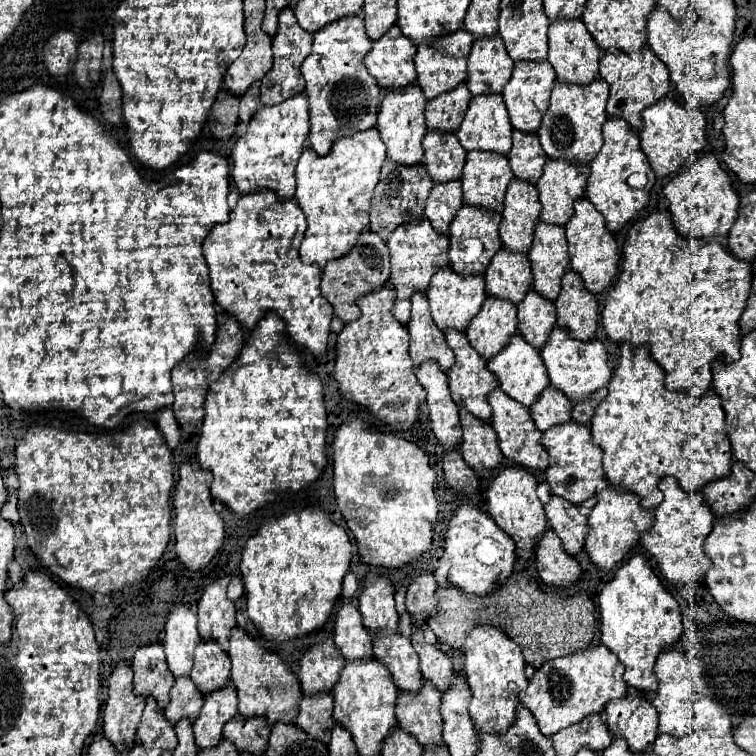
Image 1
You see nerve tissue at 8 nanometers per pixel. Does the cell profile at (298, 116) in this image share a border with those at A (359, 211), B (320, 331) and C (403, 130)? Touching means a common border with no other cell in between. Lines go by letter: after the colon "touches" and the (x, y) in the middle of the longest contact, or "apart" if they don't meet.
A: touches (294, 170)
B: touches (269, 189)
C: apart

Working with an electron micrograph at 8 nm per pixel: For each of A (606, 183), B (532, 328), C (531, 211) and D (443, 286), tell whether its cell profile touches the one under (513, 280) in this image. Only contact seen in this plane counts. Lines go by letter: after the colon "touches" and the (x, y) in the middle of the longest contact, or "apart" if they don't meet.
A: apart
B: touches (525, 294)
C: touches (513, 251)
D: touches (484, 284)

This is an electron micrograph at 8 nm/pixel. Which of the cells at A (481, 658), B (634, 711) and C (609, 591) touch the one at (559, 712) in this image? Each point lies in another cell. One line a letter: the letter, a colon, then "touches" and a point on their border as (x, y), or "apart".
A: touches (521, 690)
B: touches (614, 698)
C: touches (619, 661)

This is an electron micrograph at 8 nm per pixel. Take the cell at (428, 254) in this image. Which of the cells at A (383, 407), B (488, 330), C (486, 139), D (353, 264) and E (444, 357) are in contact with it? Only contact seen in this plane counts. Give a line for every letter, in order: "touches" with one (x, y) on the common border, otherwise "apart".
A: touches (393, 305)
B: apart
C: apart
D: touches (389, 261)
E: touches (410, 304)

